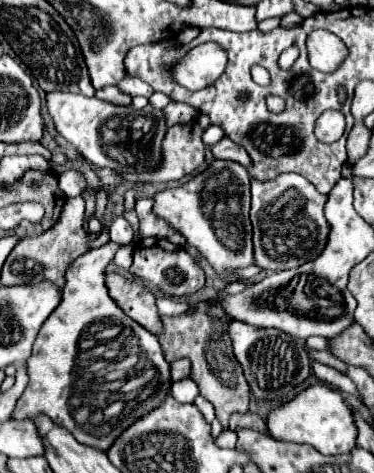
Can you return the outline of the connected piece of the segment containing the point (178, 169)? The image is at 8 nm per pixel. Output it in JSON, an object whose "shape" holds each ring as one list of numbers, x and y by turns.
{"shape":[[193,121,168,129,162,141,163,161,155,173,117,173,131,182,167,183,191,175,205,163,207,145,201,139,203,129]]}

